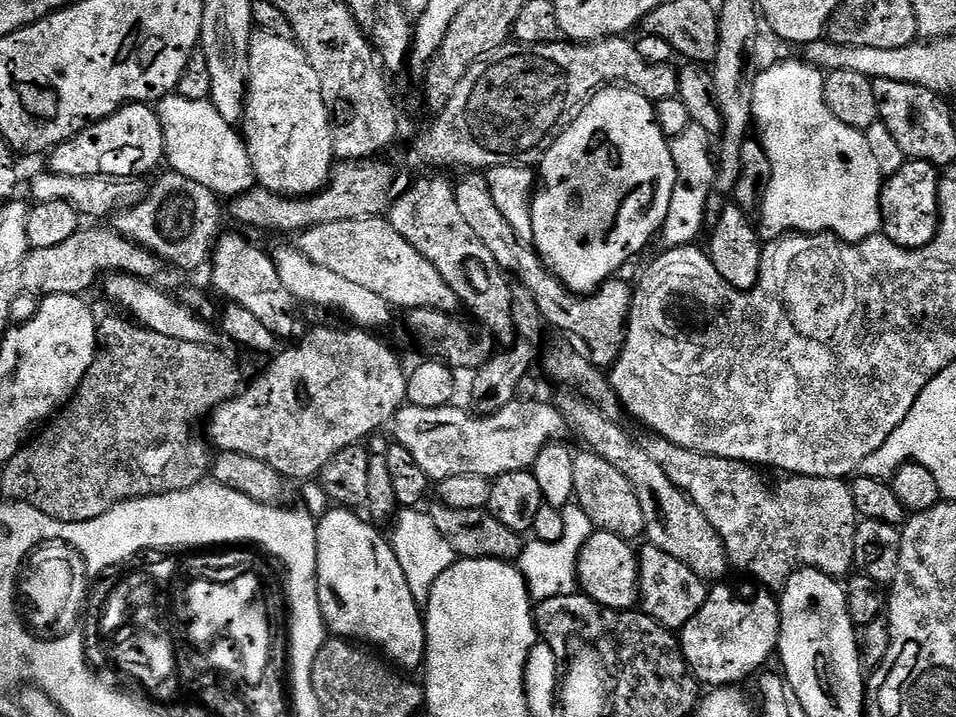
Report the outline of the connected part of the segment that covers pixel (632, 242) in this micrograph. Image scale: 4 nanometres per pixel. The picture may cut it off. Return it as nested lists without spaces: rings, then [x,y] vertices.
[[[609,86],[595,93],[595,95],[593,95],[577,112],[580,113],[577,114],[576,121],[574,121],[560,137],[557,135],[555,139],[547,145],[546,151],[539,161],[540,189],[537,187],[534,195],[531,197],[532,219],[530,237],[532,236],[533,242],[536,243],[532,244],[545,269],[547,269],[551,275],[555,276],[569,293],[589,294],[600,288],[609,278],[615,277],[617,273],[619,273],[616,271],[618,271],[627,260],[634,259],[651,240],[654,240],[654,237],[657,235],[656,224],[659,219],[665,218],[663,215],[664,204],[671,204],[674,190],[670,184],[669,186],[660,184],[660,160],[656,157],[655,150],[652,149],[654,116],[650,111],[649,101],[645,100],[643,96],[623,86]]]

